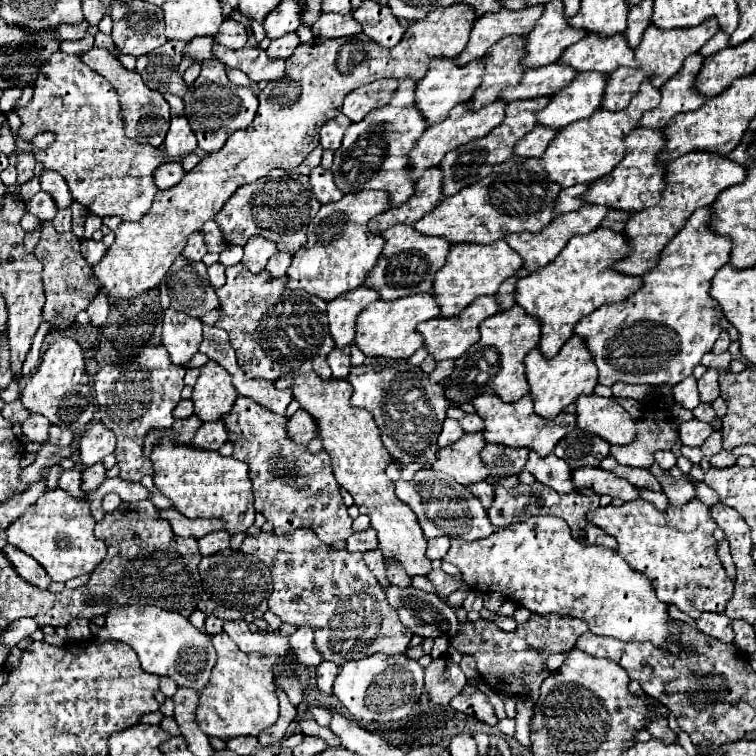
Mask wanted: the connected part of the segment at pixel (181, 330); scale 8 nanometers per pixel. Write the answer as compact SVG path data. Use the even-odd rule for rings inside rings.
M175 308L163 310L161 342L173 364L185 366L201 344L201 320Z

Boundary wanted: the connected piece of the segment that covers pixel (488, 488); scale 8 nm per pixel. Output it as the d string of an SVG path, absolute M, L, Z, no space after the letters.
M477 482L477 484L471 484L471 486L467 486L467 488L473 492L473 496L477 496L477 498L481 500L481 504L483 504L485 508L491 506L491 496L493 496L493 486L491 486L491 484L487 484L487 482Z

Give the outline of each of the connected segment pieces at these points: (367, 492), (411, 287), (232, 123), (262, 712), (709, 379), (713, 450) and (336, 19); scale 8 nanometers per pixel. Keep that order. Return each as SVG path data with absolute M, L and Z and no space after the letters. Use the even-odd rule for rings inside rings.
M309 374L297 382L293 382L291 376L281 376L273 384L277 388L291 388L301 408L313 416L317 424L317 438L323 442L323 450L331 456L335 480L353 496L359 512L371 518L371 526L377 530L383 556L397 558L409 576L425 576L431 572L431 560L427 560L423 554L427 540L419 528L417 516L395 496L395 484L385 476L385 468L389 462L393 462L393 458L379 440L379 428L375 426L373 416L367 410L355 410L349 404L353 392L351 384L337 378L323 380L317 374Z
M397 224L381 236L385 236L387 244L379 258L379 264L371 270L371 276L367 276L365 284L379 290L383 300L397 300L419 292L431 292L435 274L445 266L451 244L447 244L447 240L441 240L441 236L423 236L413 226L405 224Z
M205 60L201 64L201 74L199 78L189 86L187 94L183 96L185 100L185 118L191 126L191 130L197 136L199 148L205 154L217 152L219 148L223 148L225 140L241 128L247 128L257 112L257 96L253 94L253 90L247 86L235 86L229 78L227 78L227 70L225 66L217 60Z
M225 632L213 636L213 646L217 650L217 664L211 670L207 686L201 690L197 722L205 734L217 736L221 740L233 736L257 736L279 718L279 700L275 696L273 670L275 664L281 662L281 658L261 656L255 652L241 654Z
M709 368L709 370L697 380L697 384L699 384L699 394L701 394L701 400L703 400L703 402L713 402L713 400L719 396L719 382L717 382L717 378L719 378L719 372L713 370L713 368Z
M713 430L713 434L705 440L705 444L701 446L701 452L703 452L703 458L711 458L713 454L717 454L721 450L721 444L723 444L723 438L721 438L721 430Z
M323 12L315 24L311 24L311 30L319 38L341 38L341 36L353 36L359 34L361 28L353 20L351 14L339 16L339 14L327 14Z

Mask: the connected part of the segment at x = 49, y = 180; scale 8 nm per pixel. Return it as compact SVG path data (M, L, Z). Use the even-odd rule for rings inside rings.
M43 170L41 176L39 176L39 180L41 180L41 190L49 192L59 208L67 208L71 204L73 196L71 196L71 192L69 192L67 182L63 180L63 176L59 176L59 172Z

